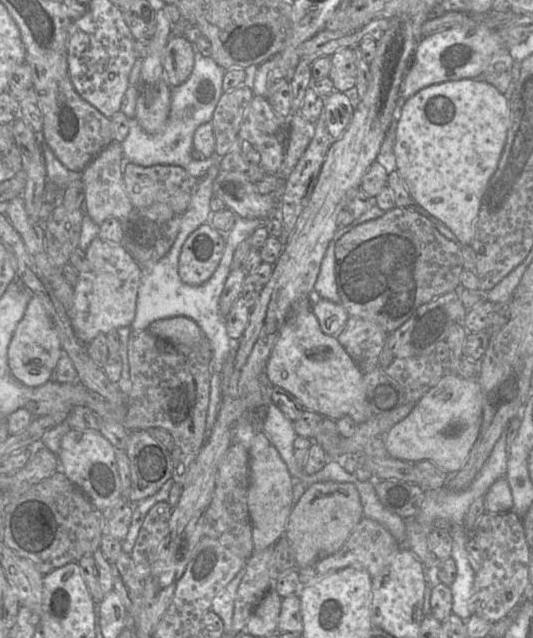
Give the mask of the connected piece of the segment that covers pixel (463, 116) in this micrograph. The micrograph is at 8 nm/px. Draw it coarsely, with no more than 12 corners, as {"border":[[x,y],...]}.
{"border":[[476,78],[403,105],[396,169],[471,245],[509,100]]}

